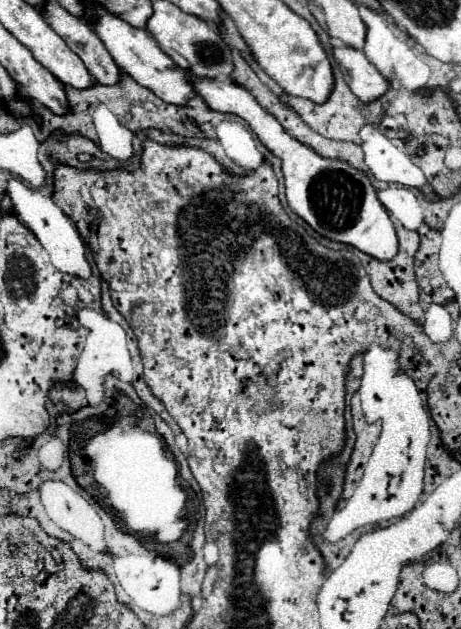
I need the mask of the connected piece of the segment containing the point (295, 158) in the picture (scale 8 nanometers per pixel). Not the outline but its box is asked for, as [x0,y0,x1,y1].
[188,77,398,261]

